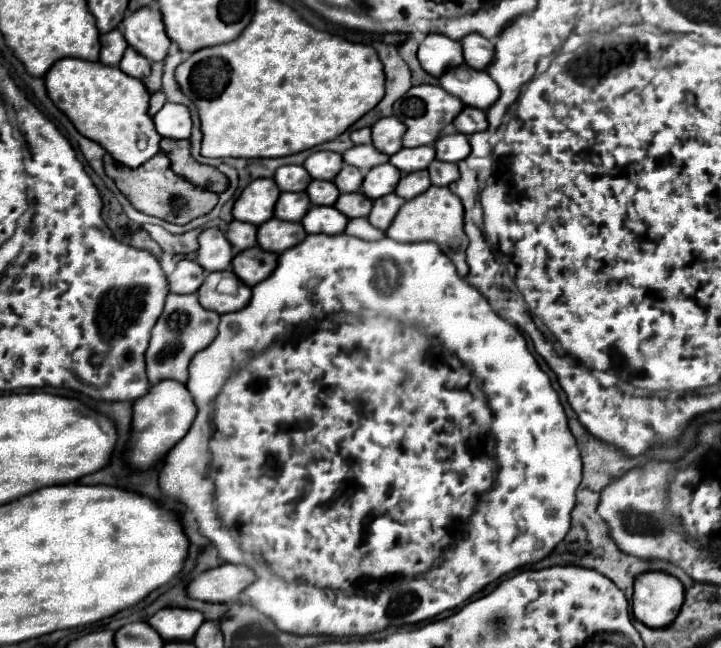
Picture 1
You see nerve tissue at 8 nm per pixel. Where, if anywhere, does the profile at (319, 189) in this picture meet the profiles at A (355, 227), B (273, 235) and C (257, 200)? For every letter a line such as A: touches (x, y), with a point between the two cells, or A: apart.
A: apart
B: apart
C: apart

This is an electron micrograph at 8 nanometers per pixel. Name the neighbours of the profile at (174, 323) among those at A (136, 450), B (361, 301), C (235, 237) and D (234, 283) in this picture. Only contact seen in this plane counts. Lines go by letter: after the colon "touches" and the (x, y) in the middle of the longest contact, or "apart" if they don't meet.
A: touches (170, 379)
B: touches (202, 349)
C: apart
D: touches (204, 306)

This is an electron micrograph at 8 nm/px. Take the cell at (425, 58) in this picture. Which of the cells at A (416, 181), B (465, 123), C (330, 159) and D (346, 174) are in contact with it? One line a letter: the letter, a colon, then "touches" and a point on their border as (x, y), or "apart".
A: apart
B: apart
C: apart
D: apart

